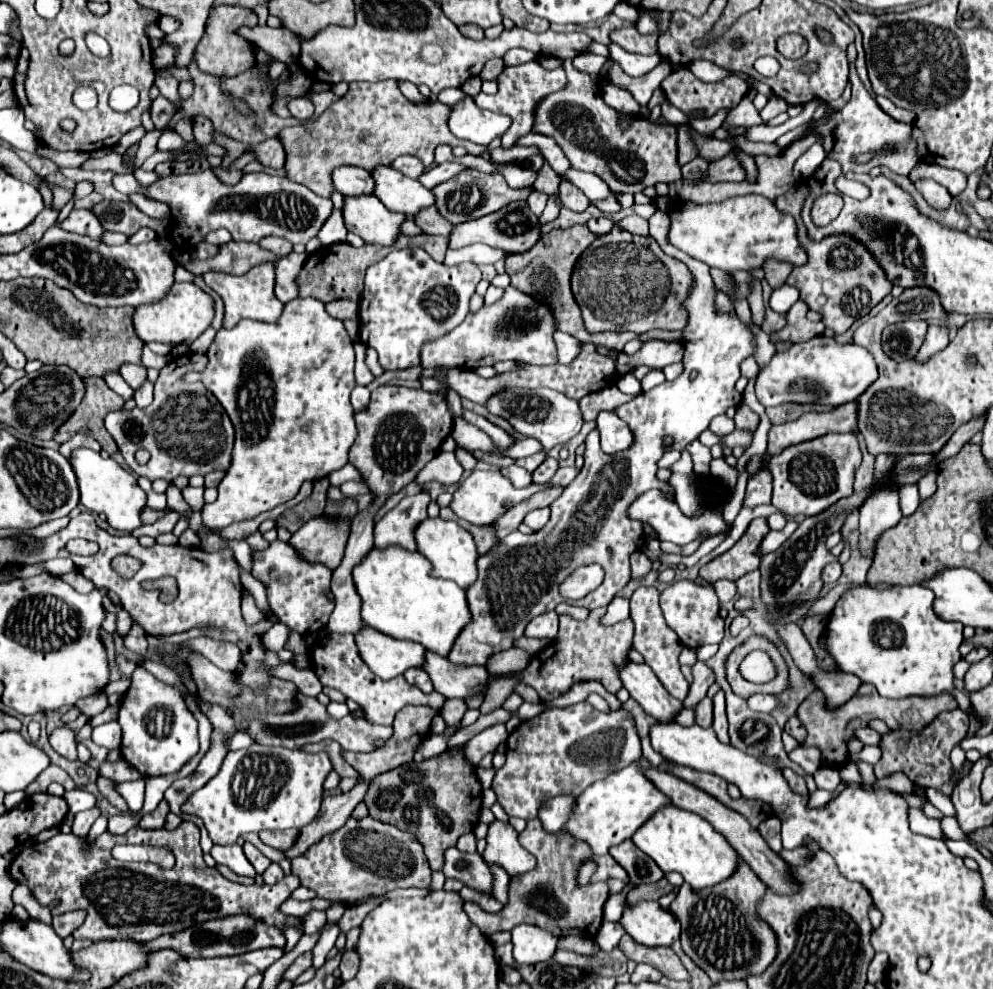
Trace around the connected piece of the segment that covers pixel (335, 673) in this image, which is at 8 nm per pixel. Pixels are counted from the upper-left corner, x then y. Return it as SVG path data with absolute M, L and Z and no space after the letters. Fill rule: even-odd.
M337 633L325 635L323 641L315 647L315 653L311 653L311 659L313 659L313 671L317 673L321 683L339 689L343 695L363 705L365 713L371 717L371 723L391 725L395 713L401 711L405 705L427 705L439 713L445 705L445 697L441 697L439 693L433 693L433 695L421 693L417 687L407 685L403 675L389 681L383 681L377 675L373 675L371 669L365 665L365 661L361 661L353 635L337 635ZM321 649L323 653L319 653Z

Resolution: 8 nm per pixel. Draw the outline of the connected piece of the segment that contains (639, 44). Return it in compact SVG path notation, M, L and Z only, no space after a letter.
M635 25L631 27L623 27L623 29L615 29L611 33L611 41L621 45L623 49L627 51L633 51L633 53L643 53L643 55L651 55L655 53L655 39L647 41L645 43L645 37L657 37L659 33L653 33L653 35L641 35Z

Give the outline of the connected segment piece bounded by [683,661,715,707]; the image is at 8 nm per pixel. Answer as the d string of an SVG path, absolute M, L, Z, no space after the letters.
M697 661L693 665L693 683L691 683L691 689L689 689L689 695L685 697L683 705L685 707L695 707L705 695L707 695L707 689L709 685L715 683L715 673L701 661Z

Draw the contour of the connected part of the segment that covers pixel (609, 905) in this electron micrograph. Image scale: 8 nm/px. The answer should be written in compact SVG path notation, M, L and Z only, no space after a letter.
M630 882L626 885L623 891L615 895L610 895L607 899L603 909L603 919L608 921L617 922L622 917L624 909L624 901L626 900L627 893L634 887Z

